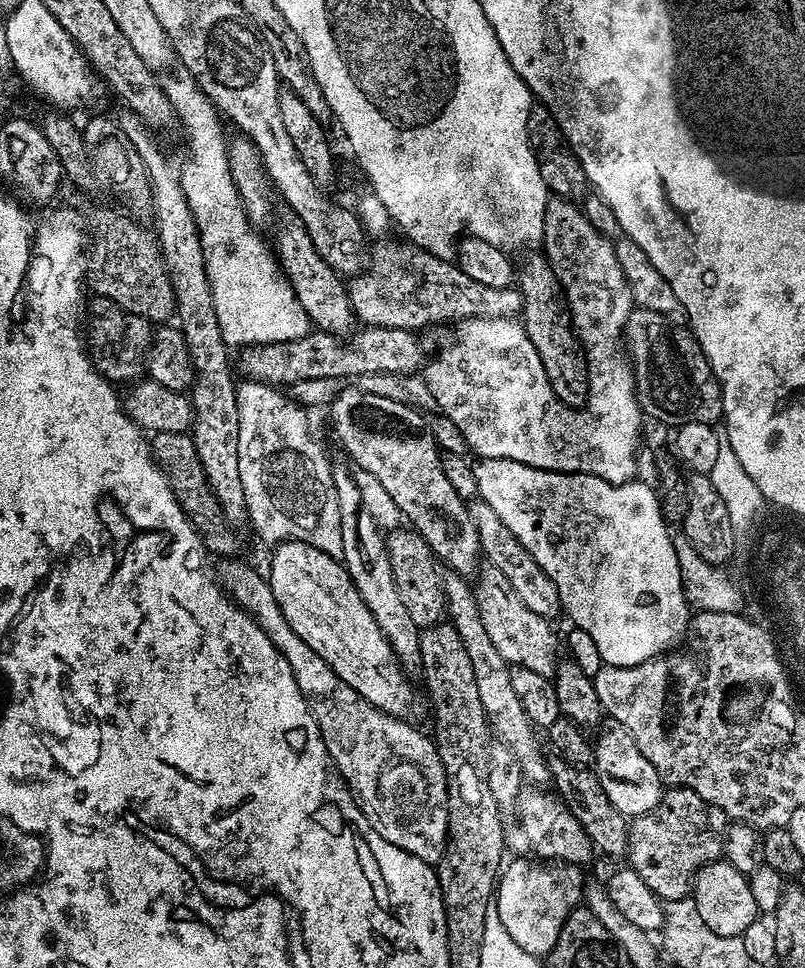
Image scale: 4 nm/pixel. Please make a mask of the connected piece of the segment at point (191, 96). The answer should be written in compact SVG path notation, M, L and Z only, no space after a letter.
M187 79L176 80L170 87L170 95L172 97L172 106L176 109L176 115L182 121L188 120L188 157L184 160L184 165L179 165L178 175L180 178L180 185L182 186L182 194L186 196L186 202L190 206L190 214L194 216L194 222L199 230L199 238L203 248L204 262L207 268L207 278L210 282L211 293L214 296L215 314L218 317L219 329L222 331L222 338L227 342L230 348L245 348L250 346L259 346L268 343L286 343L288 341L296 341L301 339L305 334L312 330L309 317L307 316L302 304L298 302L298 298L293 292L293 288L289 285L286 279L283 278L279 265L275 259L274 254L271 252L269 245L262 242L261 238L254 233L255 229L248 215L244 210L244 203L242 202L238 190L234 186L234 178L230 174L230 164L228 162L228 143L224 130L220 126L222 117L216 108L213 106L212 101L208 99L201 88L197 84L189 82Z

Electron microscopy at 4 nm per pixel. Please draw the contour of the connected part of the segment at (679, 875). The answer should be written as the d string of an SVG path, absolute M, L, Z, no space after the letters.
M669 787L664 793L664 797L646 814L635 817L628 826L628 851L627 857L630 866L654 890L654 894L661 900L680 900L687 897L693 891L694 881L697 872L706 864L711 864L713 860L719 860L724 855L724 836L728 832L730 821L728 815L721 808L706 802L694 790L689 788Z

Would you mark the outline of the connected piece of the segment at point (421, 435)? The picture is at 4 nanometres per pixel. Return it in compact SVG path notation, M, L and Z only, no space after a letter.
M344 386L331 403L330 411L332 428L348 451L347 459L359 471L374 474L390 490L401 517L412 523L409 525L432 547L441 565L462 577L475 577L481 571L480 560L482 564L478 530L468 513L468 504L446 479L441 448L425 417L415 407L367 393L357 386Z

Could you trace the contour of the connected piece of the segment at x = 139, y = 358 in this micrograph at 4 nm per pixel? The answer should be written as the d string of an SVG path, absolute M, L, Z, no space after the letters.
M105 296L91 297L90 311L86 316L86 340L90 345L92 365L110 382L128 386L140 376L139 372L145 371L146 357L153 335L153 325L138 314L130 314L122 310L122 306L110 302Z

